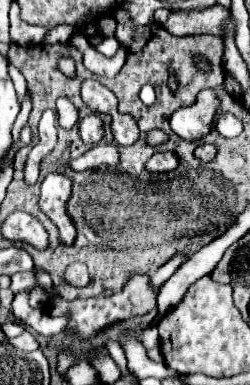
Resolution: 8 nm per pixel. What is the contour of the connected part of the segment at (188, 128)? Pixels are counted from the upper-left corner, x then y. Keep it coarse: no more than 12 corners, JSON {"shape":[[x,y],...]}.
{"shape":[[202,91],[180,107],[170,127],[186,141],[212,131],[218,99]]}

